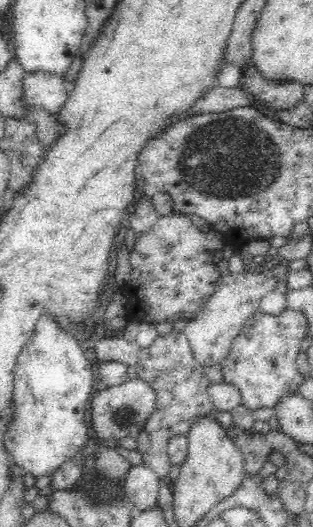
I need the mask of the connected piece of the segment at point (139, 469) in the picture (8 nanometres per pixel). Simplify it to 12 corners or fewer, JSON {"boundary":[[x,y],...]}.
{"boundary":[[145,463],[124,476],[136,511],[156,505],[160,476]]}

